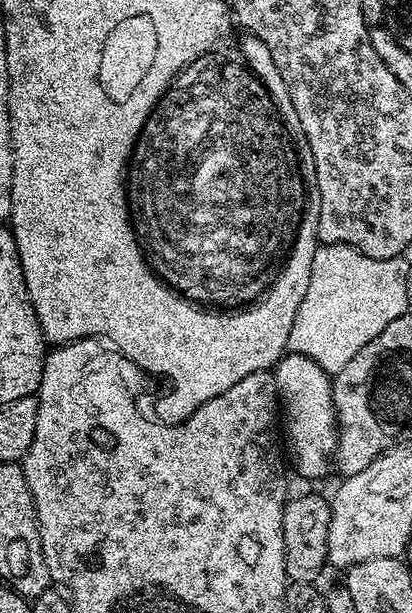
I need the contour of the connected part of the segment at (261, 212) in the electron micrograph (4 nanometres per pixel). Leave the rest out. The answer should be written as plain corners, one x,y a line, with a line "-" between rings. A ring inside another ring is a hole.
200,61
184,67
181,74
175,76
163,98
155,104
155,110
143,127
133,152
134,162
139,162
139,187
137,194
147,199
147,207
143,211
141,227
147,230
147,236
142,236
141,243
145,248
145,258
152,268
161,276
162,282
179,292
185,299
200,305
210,305
215,309
239,309
250,305
262,296
271,286
279,268
283,266
291,247
295,243
295,234
303,219
305,188
303,173
299,169
299,158
295,156
295,148
275,109
271,94
263,87
263,82
251,74
242,62
239,63
207,63

